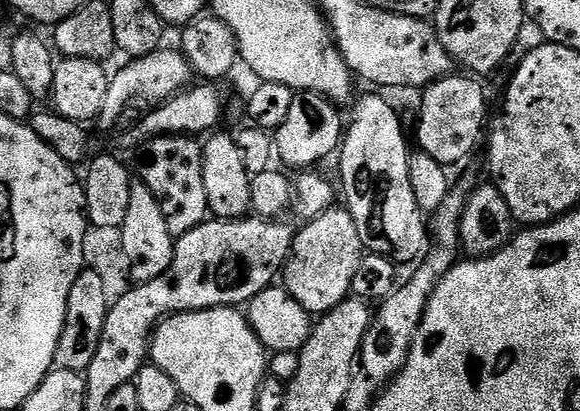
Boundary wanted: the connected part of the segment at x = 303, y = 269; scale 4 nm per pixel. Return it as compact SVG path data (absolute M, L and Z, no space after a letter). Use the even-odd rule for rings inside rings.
M330 209L319 217L308 220L302 231L298 230L293 237L293 248L289 251L289 258L283 268L283 286L310 316L320 317L326 315L331 309L335 309L343 300L350 298L355 273L359 273L359 265L363 258L363 248L359 229L355 229L355 221L348 209Z

